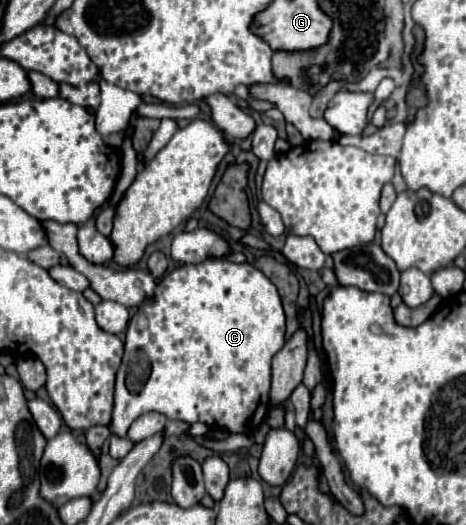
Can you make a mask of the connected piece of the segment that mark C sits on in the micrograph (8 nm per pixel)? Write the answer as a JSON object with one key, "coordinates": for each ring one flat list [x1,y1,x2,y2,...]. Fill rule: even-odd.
{"coordinates":[[204,260,200,264,182,264,170,270,156,284,154,298,144,302,128,322,124,358,116,374,110,432,126,436,128,426,138,416,146,412,160,412,166,414,168,420,182,420,188,424,204,422,208,428,252,436,268,414,270,362,284,346,284,332,284,310,278,290,252,264]]}

